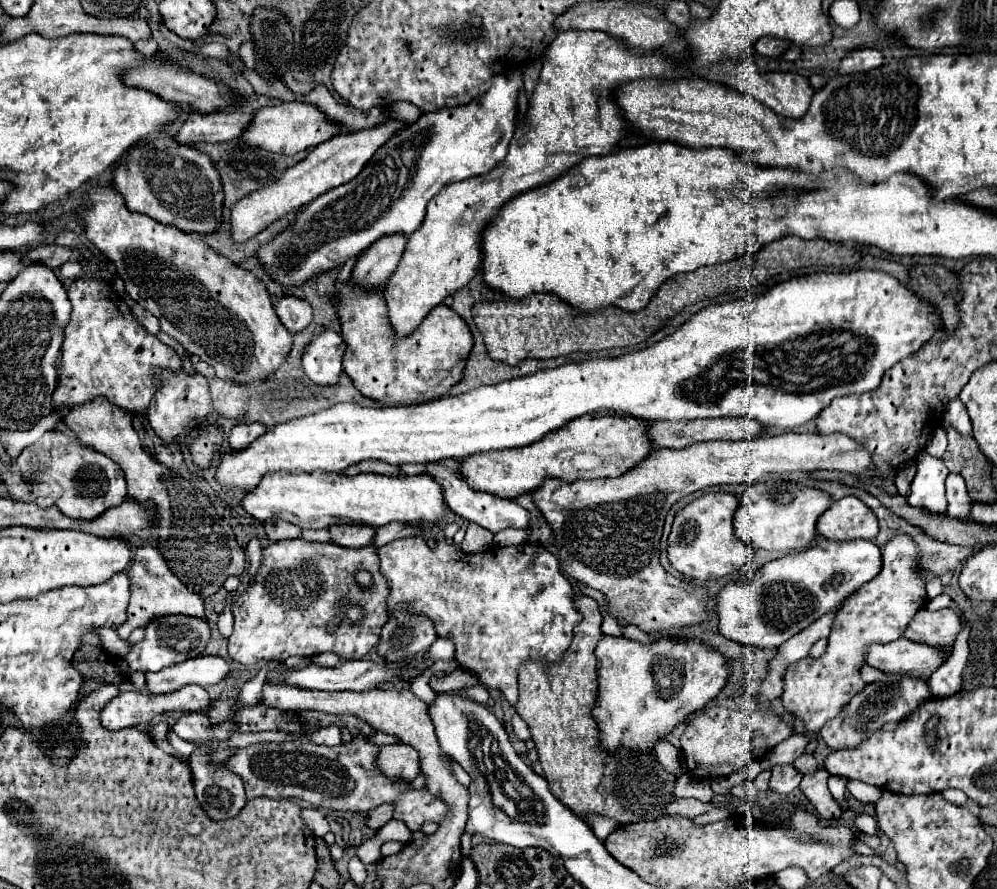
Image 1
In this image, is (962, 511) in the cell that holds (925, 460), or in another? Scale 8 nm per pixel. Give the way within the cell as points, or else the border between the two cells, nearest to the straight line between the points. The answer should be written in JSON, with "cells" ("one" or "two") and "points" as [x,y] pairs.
{"cells":"two","points":[[947,513],[948,506],[947,499],[945,496],[945,480],[947,479],[949,472]]}

